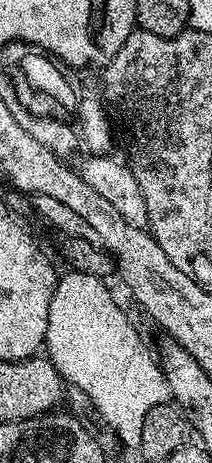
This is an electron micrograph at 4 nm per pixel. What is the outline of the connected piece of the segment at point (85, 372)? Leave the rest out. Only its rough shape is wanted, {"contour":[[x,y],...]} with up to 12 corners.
{"contour":[[59,275],[44,337],[121,443],[170,398],[105,279]]}

